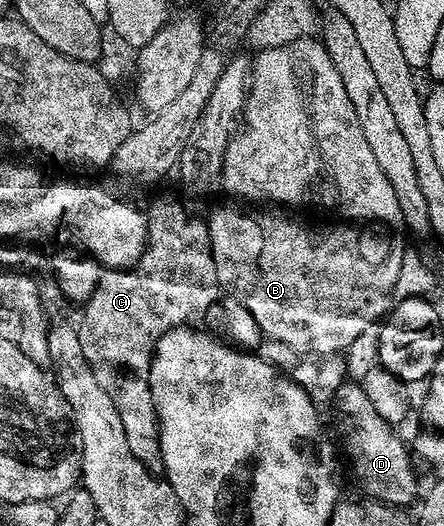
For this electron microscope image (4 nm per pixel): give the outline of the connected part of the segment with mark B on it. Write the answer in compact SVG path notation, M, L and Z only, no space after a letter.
M306 38L287 42L287 46L258 51L256 56L252 61L253 74L249 78L243 123L227 146L219 181L220 187L225 187L226 194L237 200L237 204L230 208L215 209L213 217L208 217L207 220L211 250L215 258L215 274L222 289L245 306L255 322L259 322L262 337L287 342L291 350L301 352L308 358L336 356L344 353L363 330L376 325L390 311L395 282L399 279L400 266L407 249L405 219L399 210L399 198L395 198L395 189L391 187L391 182L387 182L387 174L383 174L371 146L367 146L367 138L363 138L359 118L355 118L355 106L351 106L351 98L347 98L343 81L339 79L339 73L320 39Z

